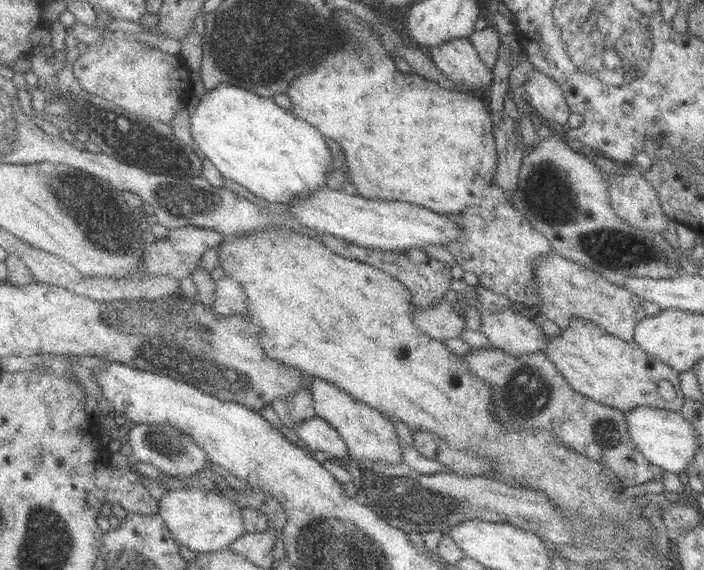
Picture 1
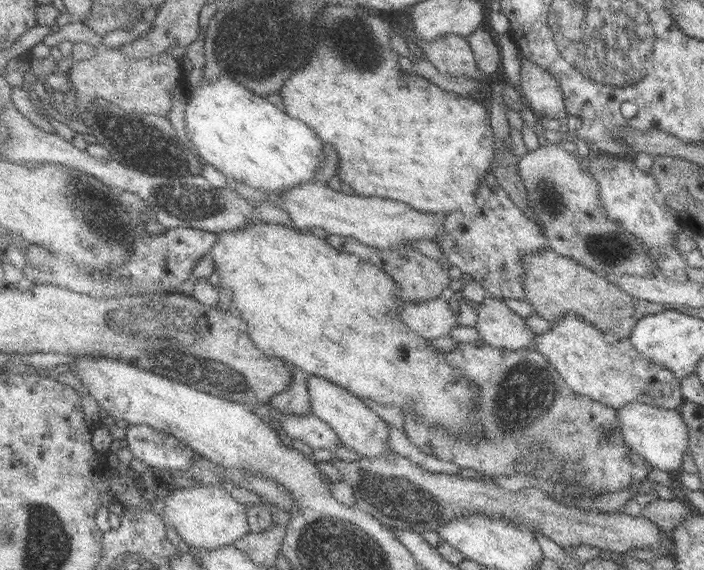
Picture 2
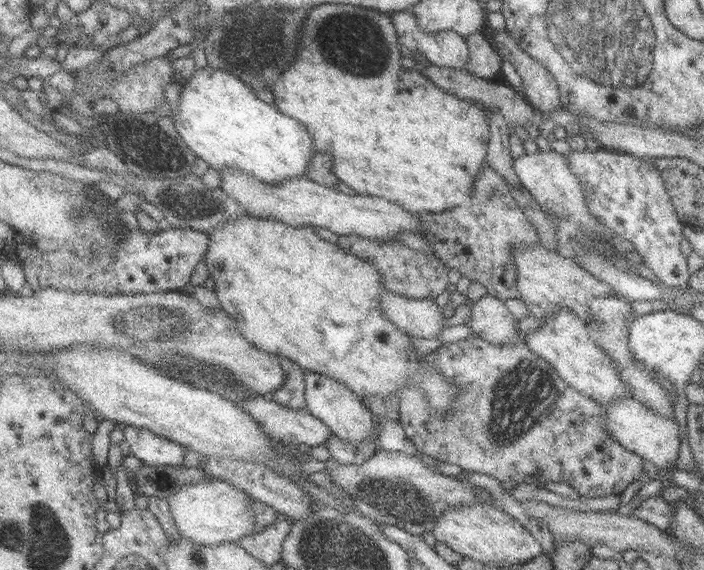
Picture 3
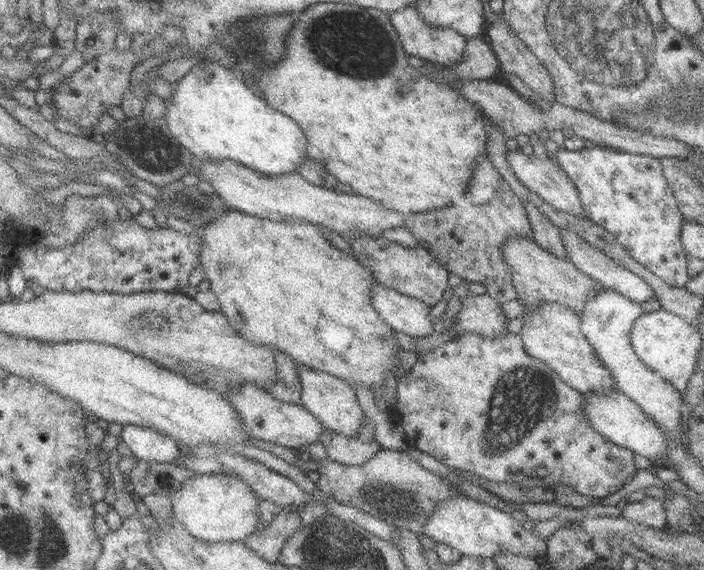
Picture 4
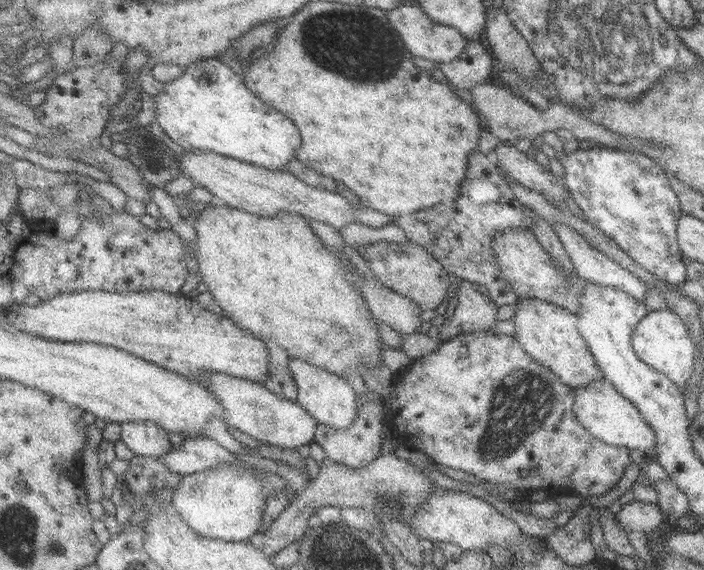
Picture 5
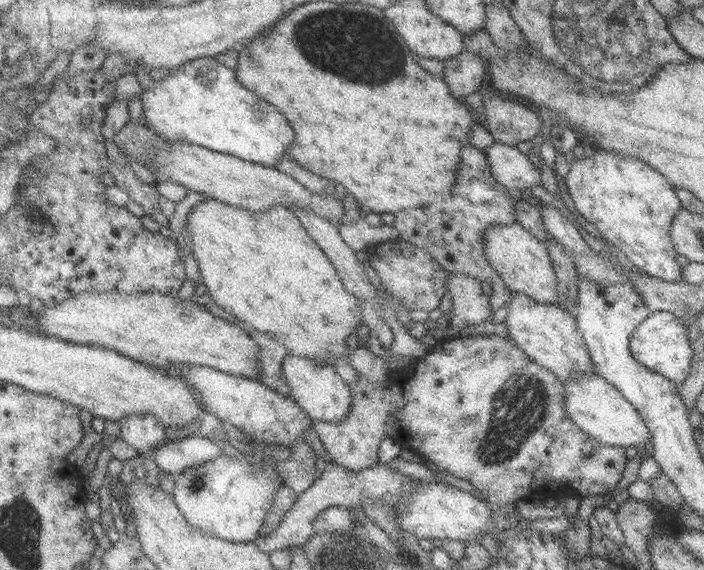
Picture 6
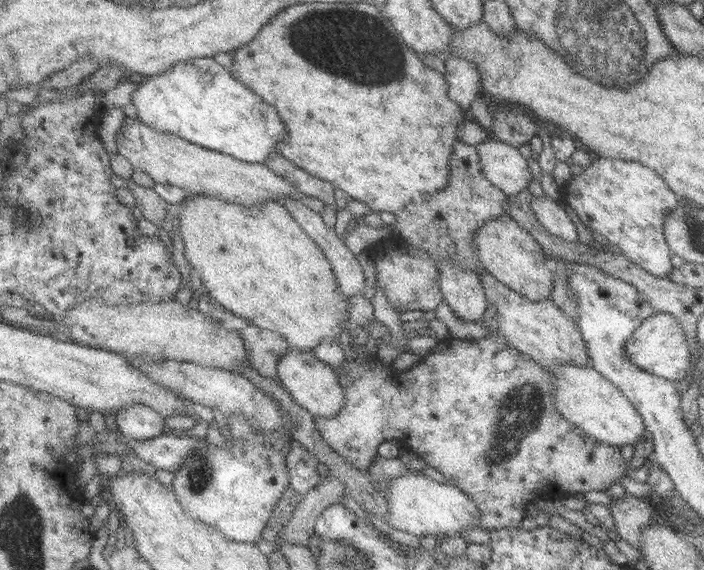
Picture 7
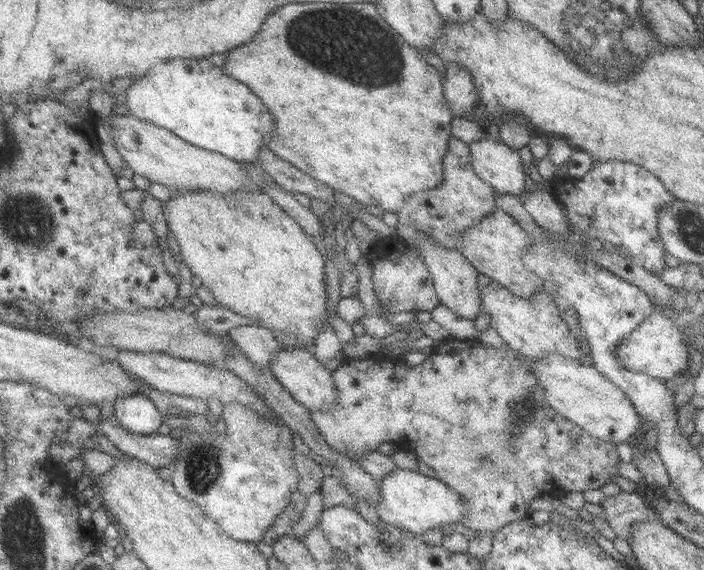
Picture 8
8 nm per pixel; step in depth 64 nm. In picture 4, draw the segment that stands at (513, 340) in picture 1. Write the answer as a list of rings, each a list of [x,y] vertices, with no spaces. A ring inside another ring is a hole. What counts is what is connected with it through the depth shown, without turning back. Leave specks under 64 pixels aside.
[[[469,292],[464,298],[462,298],[463,307],[459,314],[456,316],[456,321],[451,330],[461,333],[482,333],[488,336],[488,338],[502,338],[502,335],[508,333],[506,330],[506,324],[510,321],[506,316],[506,310],[502,306],[502,302],[493,298],[488,292],[482,295]]]

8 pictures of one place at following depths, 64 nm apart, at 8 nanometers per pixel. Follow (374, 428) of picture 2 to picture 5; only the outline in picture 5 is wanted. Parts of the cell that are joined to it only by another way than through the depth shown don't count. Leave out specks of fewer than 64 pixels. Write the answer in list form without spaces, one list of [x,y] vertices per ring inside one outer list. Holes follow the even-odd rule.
[[[295,357],[290,360],[290,368],[299,386],[298,401],[308,409],[308,412],[312,413],[312,416],[315,416],[323,424],[339,429],[348,428],[356,422],[361,407],[359,404],[360,394],[349,380],[327,368]]]

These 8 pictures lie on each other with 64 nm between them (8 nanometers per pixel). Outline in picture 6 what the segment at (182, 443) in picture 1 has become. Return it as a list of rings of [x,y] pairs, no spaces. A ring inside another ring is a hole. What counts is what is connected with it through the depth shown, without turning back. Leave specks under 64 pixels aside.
[[[135,414],[122,417],[120,420],[122,426],[122,436],[136,448],[139,448],[142,454],[149,454],[150,451],[159,449],[163,442],[167,442],[168,432],[166,432],[167,424],[155,414]]]

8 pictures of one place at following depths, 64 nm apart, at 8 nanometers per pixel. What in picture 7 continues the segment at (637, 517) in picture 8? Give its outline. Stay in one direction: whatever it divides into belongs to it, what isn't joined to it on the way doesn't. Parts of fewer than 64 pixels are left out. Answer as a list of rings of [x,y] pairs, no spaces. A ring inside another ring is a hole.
[[[626,494],[621,498],[612,498],[611,505],[608,507],[612,513],[617,534],[639,551],[642,529],[653,522],[654,505],[646,498]]]

